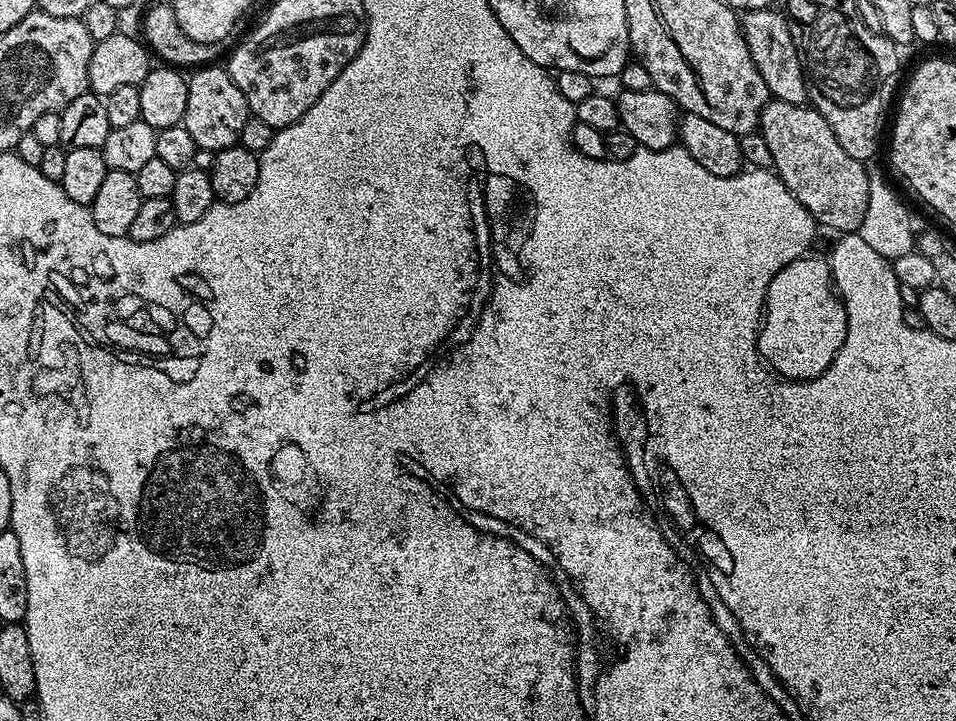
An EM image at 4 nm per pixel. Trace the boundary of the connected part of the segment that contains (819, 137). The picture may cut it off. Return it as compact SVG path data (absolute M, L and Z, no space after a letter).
M772 98L762 110L758 130L762 138L766 138L766 146L770 146L776 175L815 218L817 225L821 229L832 226L849 234L859 233L870 202L868 168L865 161L850 158L850 154L842 150L838 138L834 138L834 130L830 130L820 111L808 104L791 104Z

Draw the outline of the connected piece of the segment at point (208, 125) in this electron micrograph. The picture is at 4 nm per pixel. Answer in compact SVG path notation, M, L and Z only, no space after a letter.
M201 66L188 76L188 93L186 94L186 114L184 128L190 130L197 148L205 148L214 153L224 148L234 148L239 145L242 126L246 126L249 118L248 103L234 86L227 67Z

